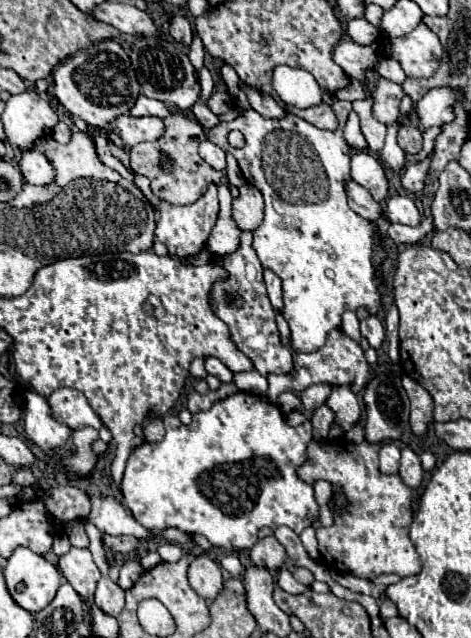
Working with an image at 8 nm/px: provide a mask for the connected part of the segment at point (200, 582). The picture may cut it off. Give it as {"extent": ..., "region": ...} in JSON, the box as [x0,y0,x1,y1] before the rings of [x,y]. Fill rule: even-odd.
{"extent":[189,556,223,600],"region":[[[197,556],[189,566],[189,584],[205,600],[215,600],[223,588],[223,572],[217,562]]]}

